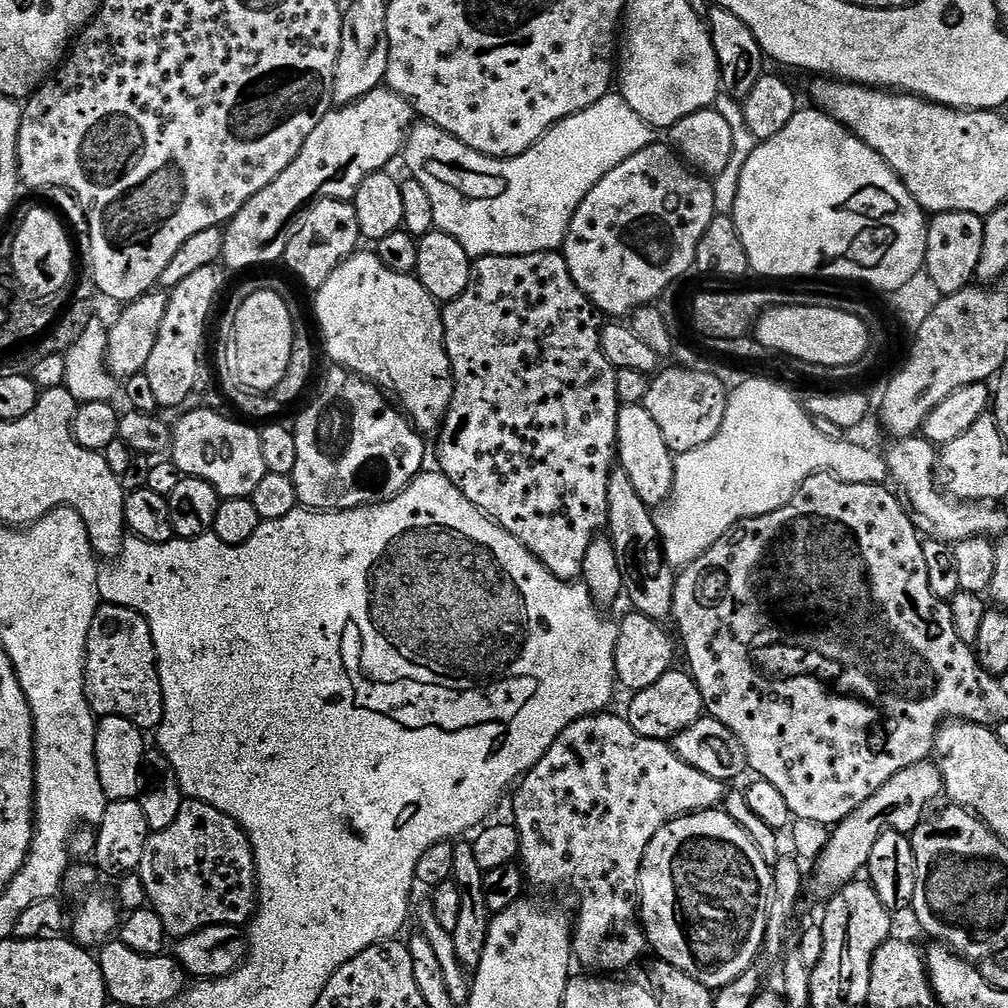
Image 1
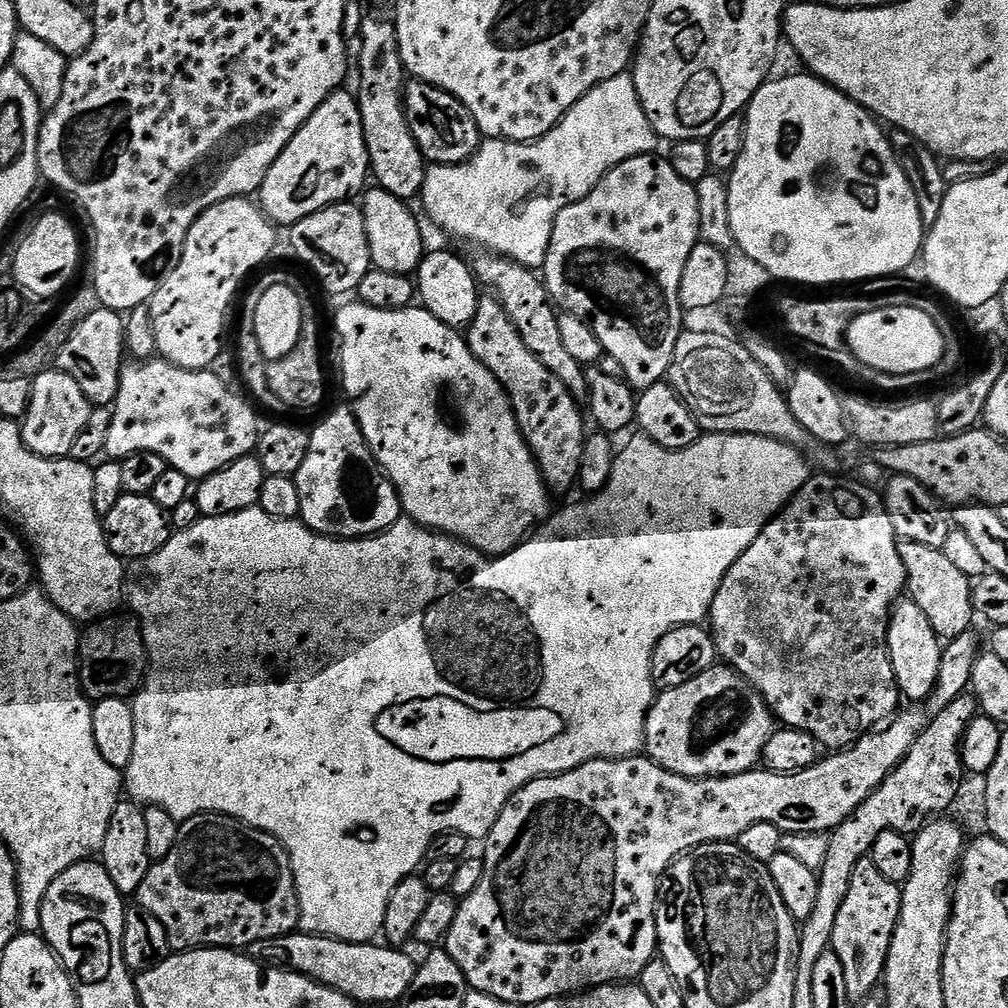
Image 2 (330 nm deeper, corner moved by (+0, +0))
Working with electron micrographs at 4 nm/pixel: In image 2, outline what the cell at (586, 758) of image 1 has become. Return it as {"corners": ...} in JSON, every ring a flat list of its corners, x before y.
{"corners":[[969,631,943,645,942,662,938,670,936,685,926,701,929,712,924,709,924,706,908,706,908,709,905,707,903,711,887,721,883,730,868,732,852,747,837,751,835,754,825,755,801,772,781,774,767,770,753,770,733,776,709,776,707,780,691,780,685,776,667,772,662,766,649,760,647,755,637,754,625,756,623,760,591,760,569,772,560,772,557,776,542,776,539,780,532,780,526,786,522,786,508,799,502,814,498,814,498,822,494,822,490,834,483,841,484,873,482,874,482,882,478,882,474,894,460,900,458,918,454,918,454,926,450,926,450,934,446,941,446,950,450,954,450,958,454,958,454,962,458,962,458,970,462,970,469,989,473,992,490,994,502,1002,510,1002,513,1006,520,1006,520,1004,539,1006,543,1000,554,1000,562,996,579,994,590,988,600,988,604,984,635,981,642,974,642,970,646,970,646,966,658,952,656,902,660,895,660,880,664,877,669,866,679,856,685,856,686,853,692,852,703,844,739,841,742,830,747,830,748,827,754,826,758,822,770,822,770,826,778,826,778,830,785,834,789,832,831,833,832,829,837,828,843,820,850,818,850,814,854,814,854,810,858,810,858,806,862,806,862,802,866,802,866,798,870,798,870,794,875,788,898,767,902,758,906,758,910,746,914,746,918,734,922,734,922,730,928,725,930,713,935,714,946,710,946,706,950,706,950,702,954,702,954,698,965,695,969,691,972,670,978,655,974,636]]}

